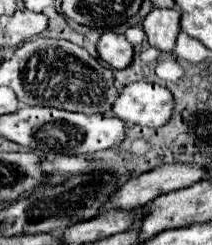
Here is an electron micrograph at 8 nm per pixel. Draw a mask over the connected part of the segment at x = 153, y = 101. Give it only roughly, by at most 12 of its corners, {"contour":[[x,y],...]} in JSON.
{"contour":[[157,83],[121,87],[113,113],[129,125],[163,127],[175,97]]}

